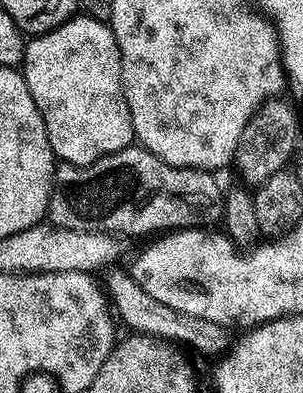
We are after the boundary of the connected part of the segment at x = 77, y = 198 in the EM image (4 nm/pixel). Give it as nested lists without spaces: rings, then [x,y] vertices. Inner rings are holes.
[[[128,147],[117,151],[113,155],[105,155],[101,159],[97,159],[88,165],[68,165],[59,163],[55,166],[55,179],[51,182],[51,198],[47,204],[47,217],[52,225],[61,228],[71,228],[77,231],[87,232],[107,232],[116,235],[124,235],[128,233],[131,237],[139,237],[142,233],[151,233],[154,230],[156,233],[162,231],[178,231],[181,229],[189,229],[192,227],[207,227],[210,226],[210,221],[219,221],[221,214],[224,211],[224,190],[219,190],[219,185],[215,182],[216,174],[206,169],[182,169],[176,165],[165,163],[157,155],[153,155],[149,150],[142,147]]]

